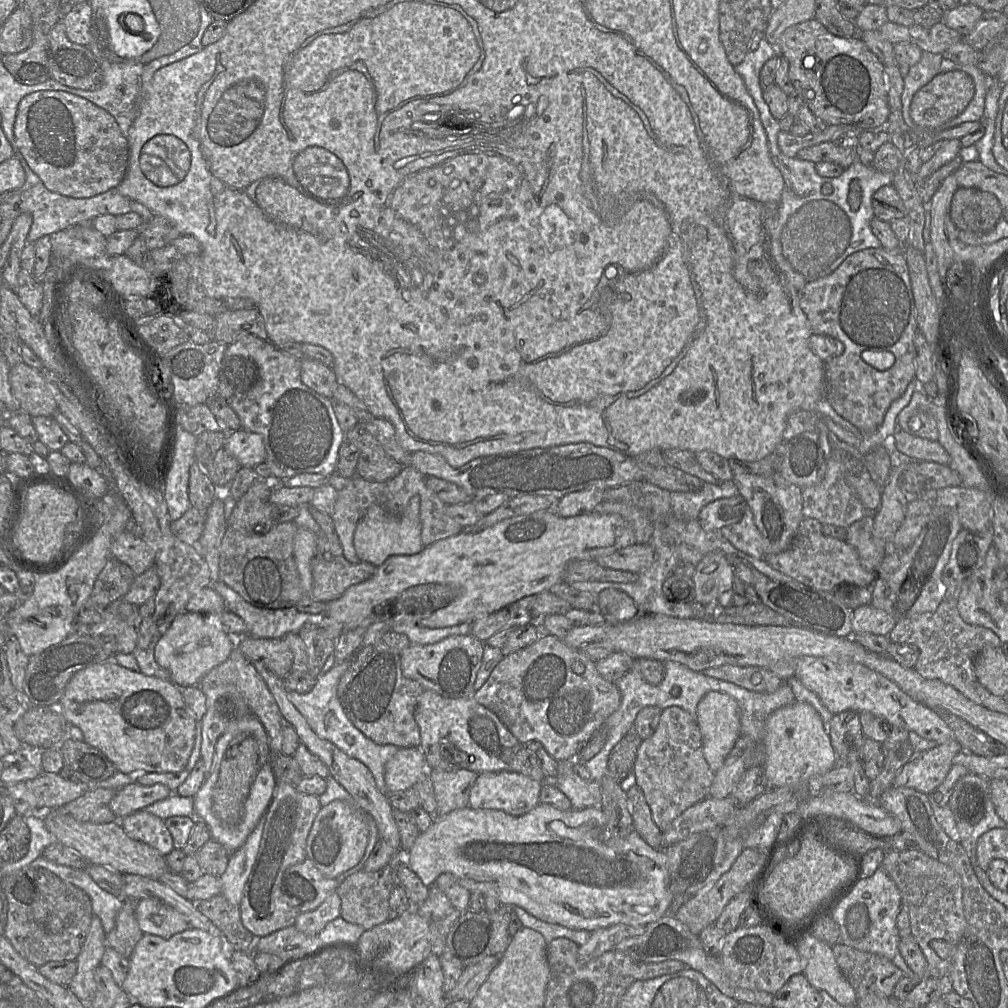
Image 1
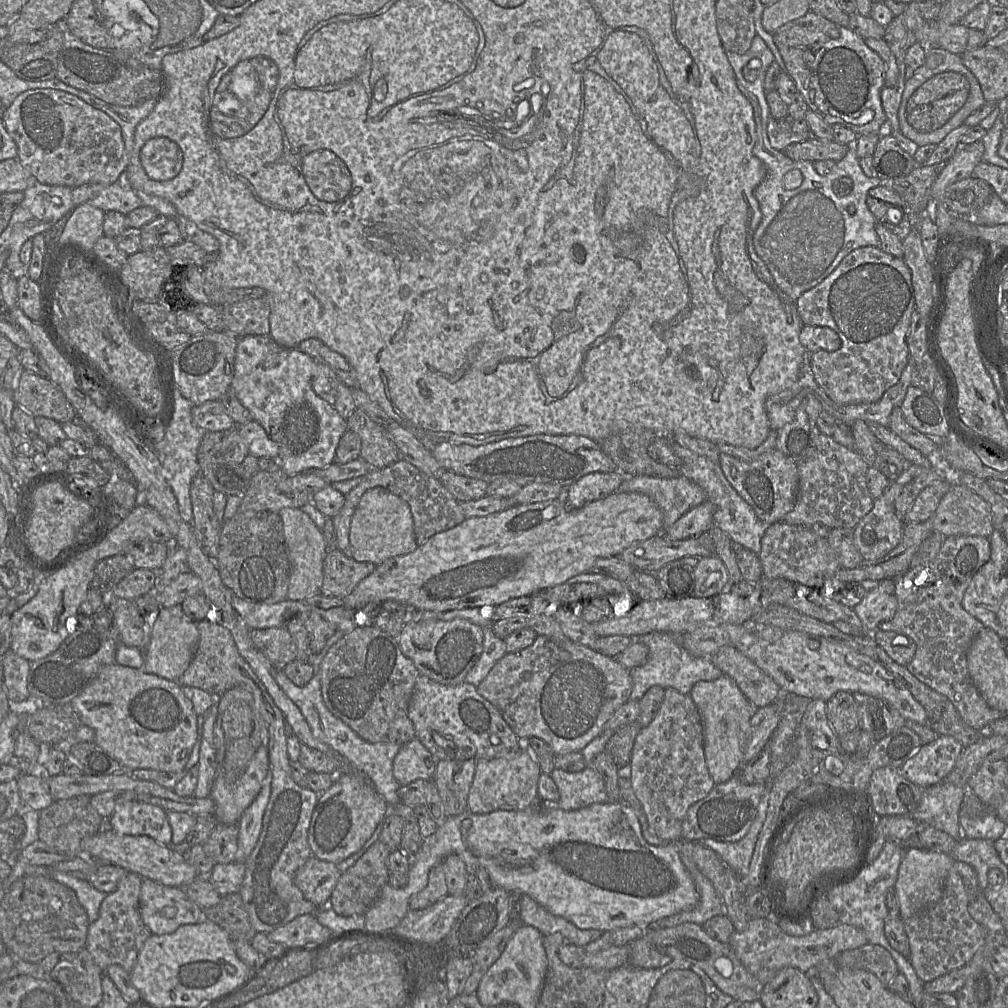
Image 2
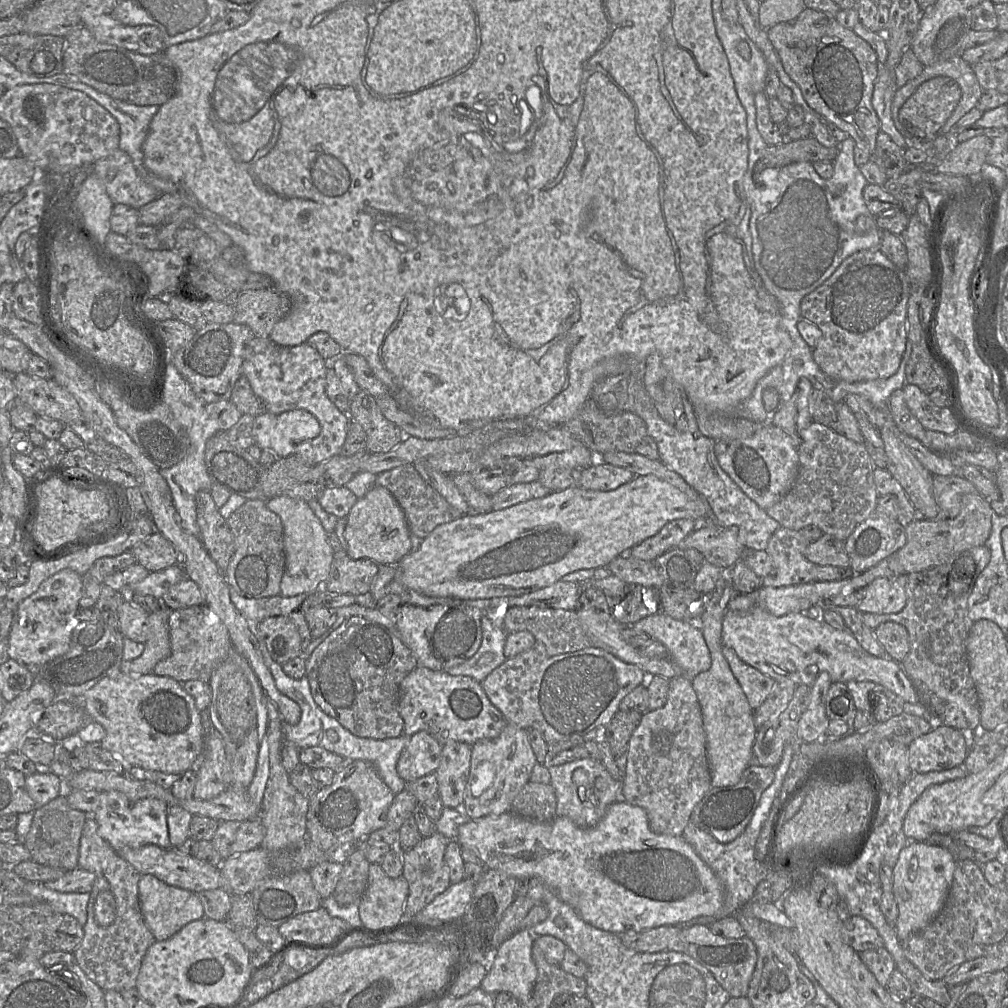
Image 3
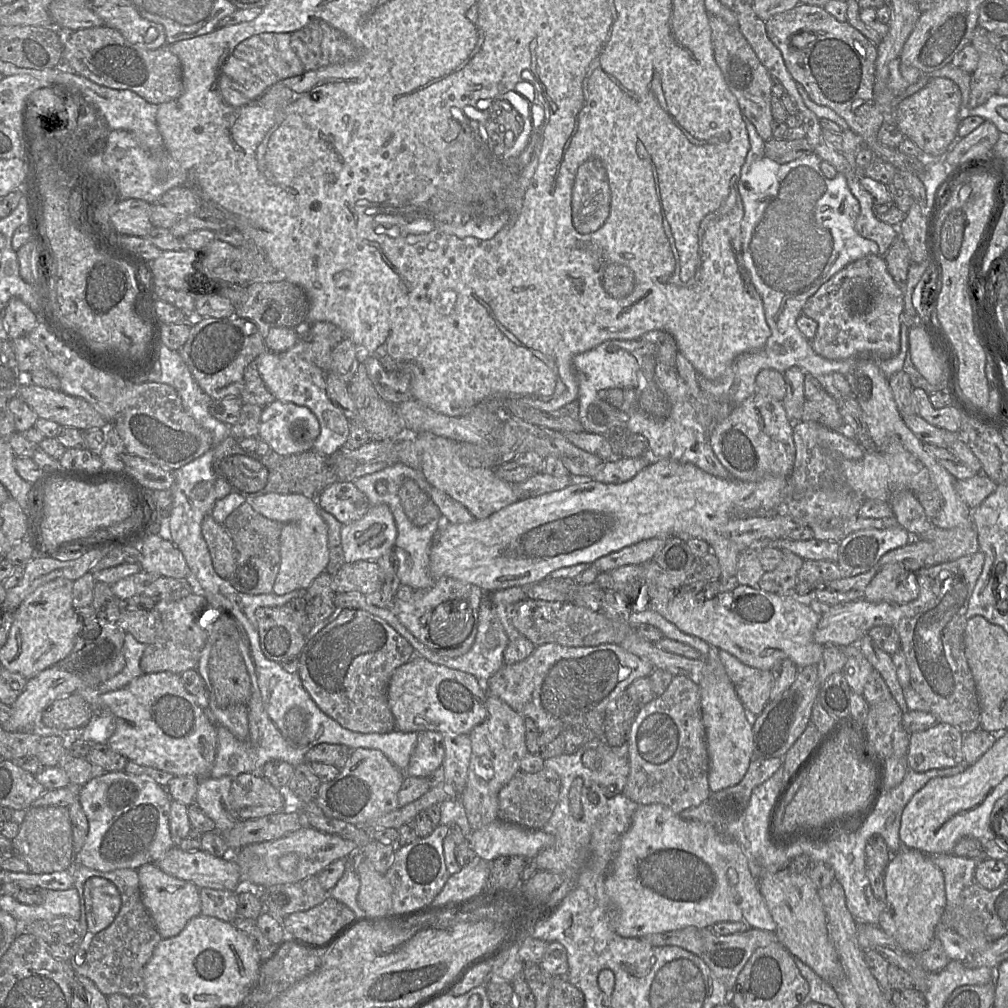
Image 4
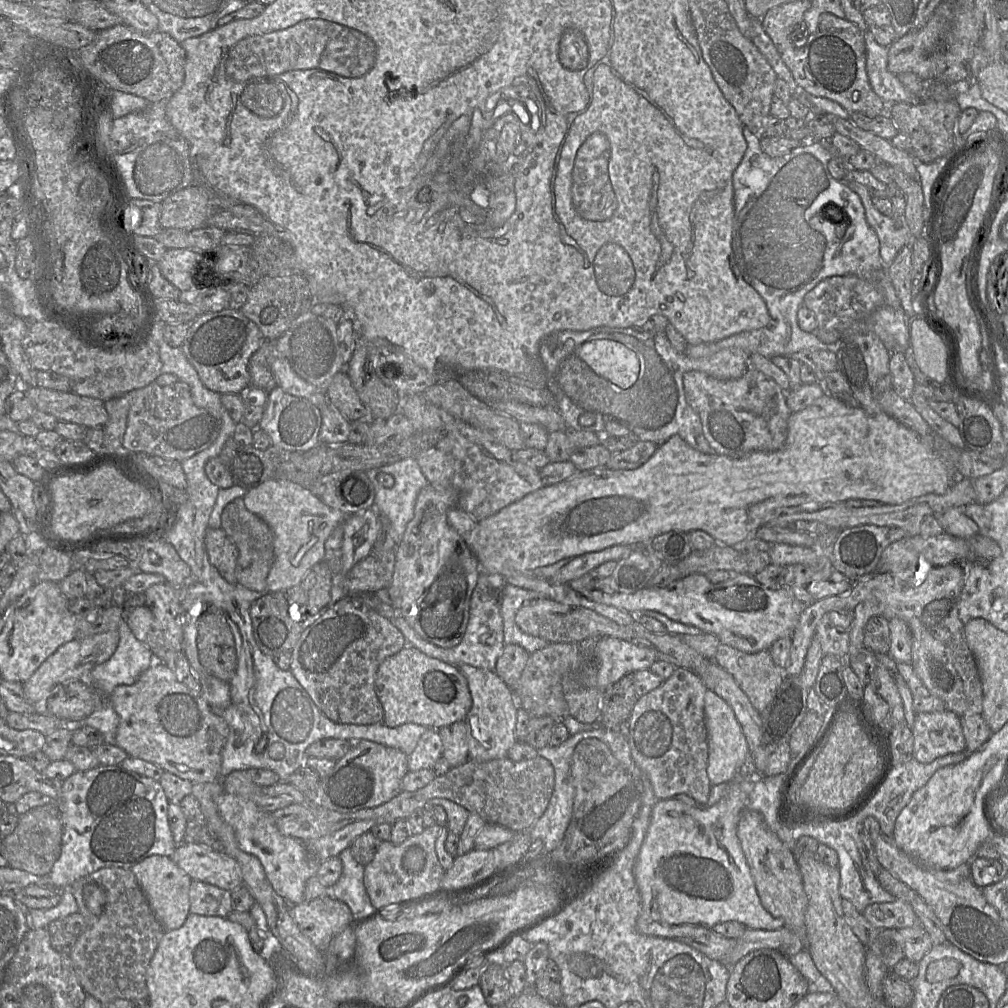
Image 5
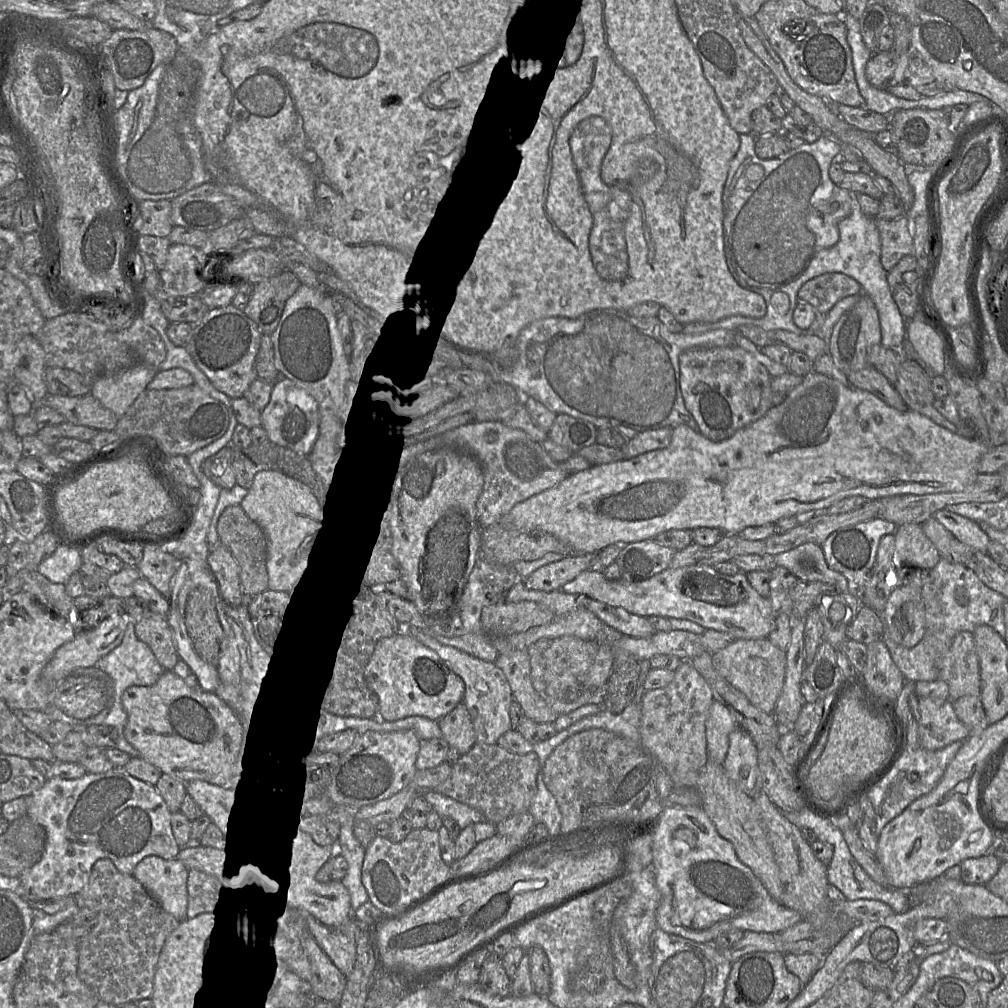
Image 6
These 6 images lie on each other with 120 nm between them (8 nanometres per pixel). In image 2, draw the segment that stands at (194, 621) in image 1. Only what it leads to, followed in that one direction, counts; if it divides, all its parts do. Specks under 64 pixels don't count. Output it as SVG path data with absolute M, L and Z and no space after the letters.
M181 605L163 607L149 620L149 636L150 643L142 669L167 680L178 681L189 667L199 642L197 623L184 614Z

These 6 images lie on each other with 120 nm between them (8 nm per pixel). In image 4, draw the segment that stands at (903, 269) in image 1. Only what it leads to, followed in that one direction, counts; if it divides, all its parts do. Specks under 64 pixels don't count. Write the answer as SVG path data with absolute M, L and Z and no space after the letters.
M867 255L822 284L806 300L802 313L817 323L816 334L810 342L814 352L823 358L887 360L900 350L903 310L903 291L889 273L884 256Z

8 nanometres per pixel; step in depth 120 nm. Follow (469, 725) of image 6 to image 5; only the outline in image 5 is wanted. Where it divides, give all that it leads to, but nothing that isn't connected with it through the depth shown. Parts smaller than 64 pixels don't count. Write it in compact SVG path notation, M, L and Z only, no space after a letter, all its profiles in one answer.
M457 721L439 728L442 739L442 756L448 761L451 768L457 767L469 760L469 748L465 721Z

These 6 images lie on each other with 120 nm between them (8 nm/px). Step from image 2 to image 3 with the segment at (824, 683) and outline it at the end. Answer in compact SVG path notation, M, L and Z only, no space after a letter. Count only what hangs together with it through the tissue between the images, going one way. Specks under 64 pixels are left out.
M754 606L746 613L726 610L722 619L722 645L731 648L746 664L775 682L791 681L795 686L811 686L818 675L827 672L832 682L871 681L898 695L904 702L918 703L918 694L901 663L887 657L876 657L866 652L847 630L836 629L828 625L814 613L789 613L774 616L760 606Z

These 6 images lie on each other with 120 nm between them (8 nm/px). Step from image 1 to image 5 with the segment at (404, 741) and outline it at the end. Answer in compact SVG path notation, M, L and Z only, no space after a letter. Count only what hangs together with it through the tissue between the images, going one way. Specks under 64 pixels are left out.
M340 592L334 593L334 602L322 611L316 622L305 628L292 650L290 671L307 691L315 705L330 720L339 724L368 725L382 723L383 706L375 692L379 666L388 657L407 646L402 632L377 610L367 607L359 598Z

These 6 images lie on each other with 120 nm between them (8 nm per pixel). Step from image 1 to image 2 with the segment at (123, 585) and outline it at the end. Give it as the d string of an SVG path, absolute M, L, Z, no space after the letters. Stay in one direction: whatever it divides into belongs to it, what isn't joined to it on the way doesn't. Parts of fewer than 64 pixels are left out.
M118 554L97 562L90 588L110 595L113 588L135 569L130 556Z

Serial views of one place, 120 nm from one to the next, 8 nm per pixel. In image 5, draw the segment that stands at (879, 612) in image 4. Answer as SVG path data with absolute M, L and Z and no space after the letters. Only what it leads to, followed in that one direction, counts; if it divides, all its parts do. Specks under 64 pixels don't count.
M950 563L944 566L933 566L929 571L916 568L913 582L920 580L919 585L908 584L899 579L895 579L889 573L875 572L864 575L868 579L857 579L846 593L837 596L829 596L815 601L805 607L800 615L797 625L791 635L791 651L788 664L783 670L784 677L795 677L800 674L807 650L816 633L816 628L824 614L830 611L854 612L856 606L866 600L879 600L881 603L882 616L890 620L899 618L909 627L912 634L912 666L915 673L921 679L929 693L941 699L945 704L945 709L952 711L959 717L964 715L982 713L982 685L979 678L978 669L974 656L969 649L964 633L964 624L959 619L959 602L964 586L964 574L959 563Z

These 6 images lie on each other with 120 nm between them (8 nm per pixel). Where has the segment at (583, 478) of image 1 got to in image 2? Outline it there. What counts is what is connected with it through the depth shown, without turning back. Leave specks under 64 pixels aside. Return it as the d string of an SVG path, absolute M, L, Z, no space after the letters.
M538 434L534 436L506 438L484 445L451 444L442 442L430 445L431 453L444 471L483 480L487 483L494 481L512 481L521 486L531 483L547 483L568 488L583 476L593 472L615 472L614 462L602 451L600 445L592 439L580 435L550 435Z

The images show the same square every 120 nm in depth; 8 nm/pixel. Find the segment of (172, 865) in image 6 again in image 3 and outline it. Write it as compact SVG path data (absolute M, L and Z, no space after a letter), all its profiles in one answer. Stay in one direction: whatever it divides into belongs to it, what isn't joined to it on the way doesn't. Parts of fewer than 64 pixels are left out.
M143 874L138 882L140 911L145 925L155 941L162 941L177 933L183 926L204 917L202 903L196 893L170 886L151 874Z

